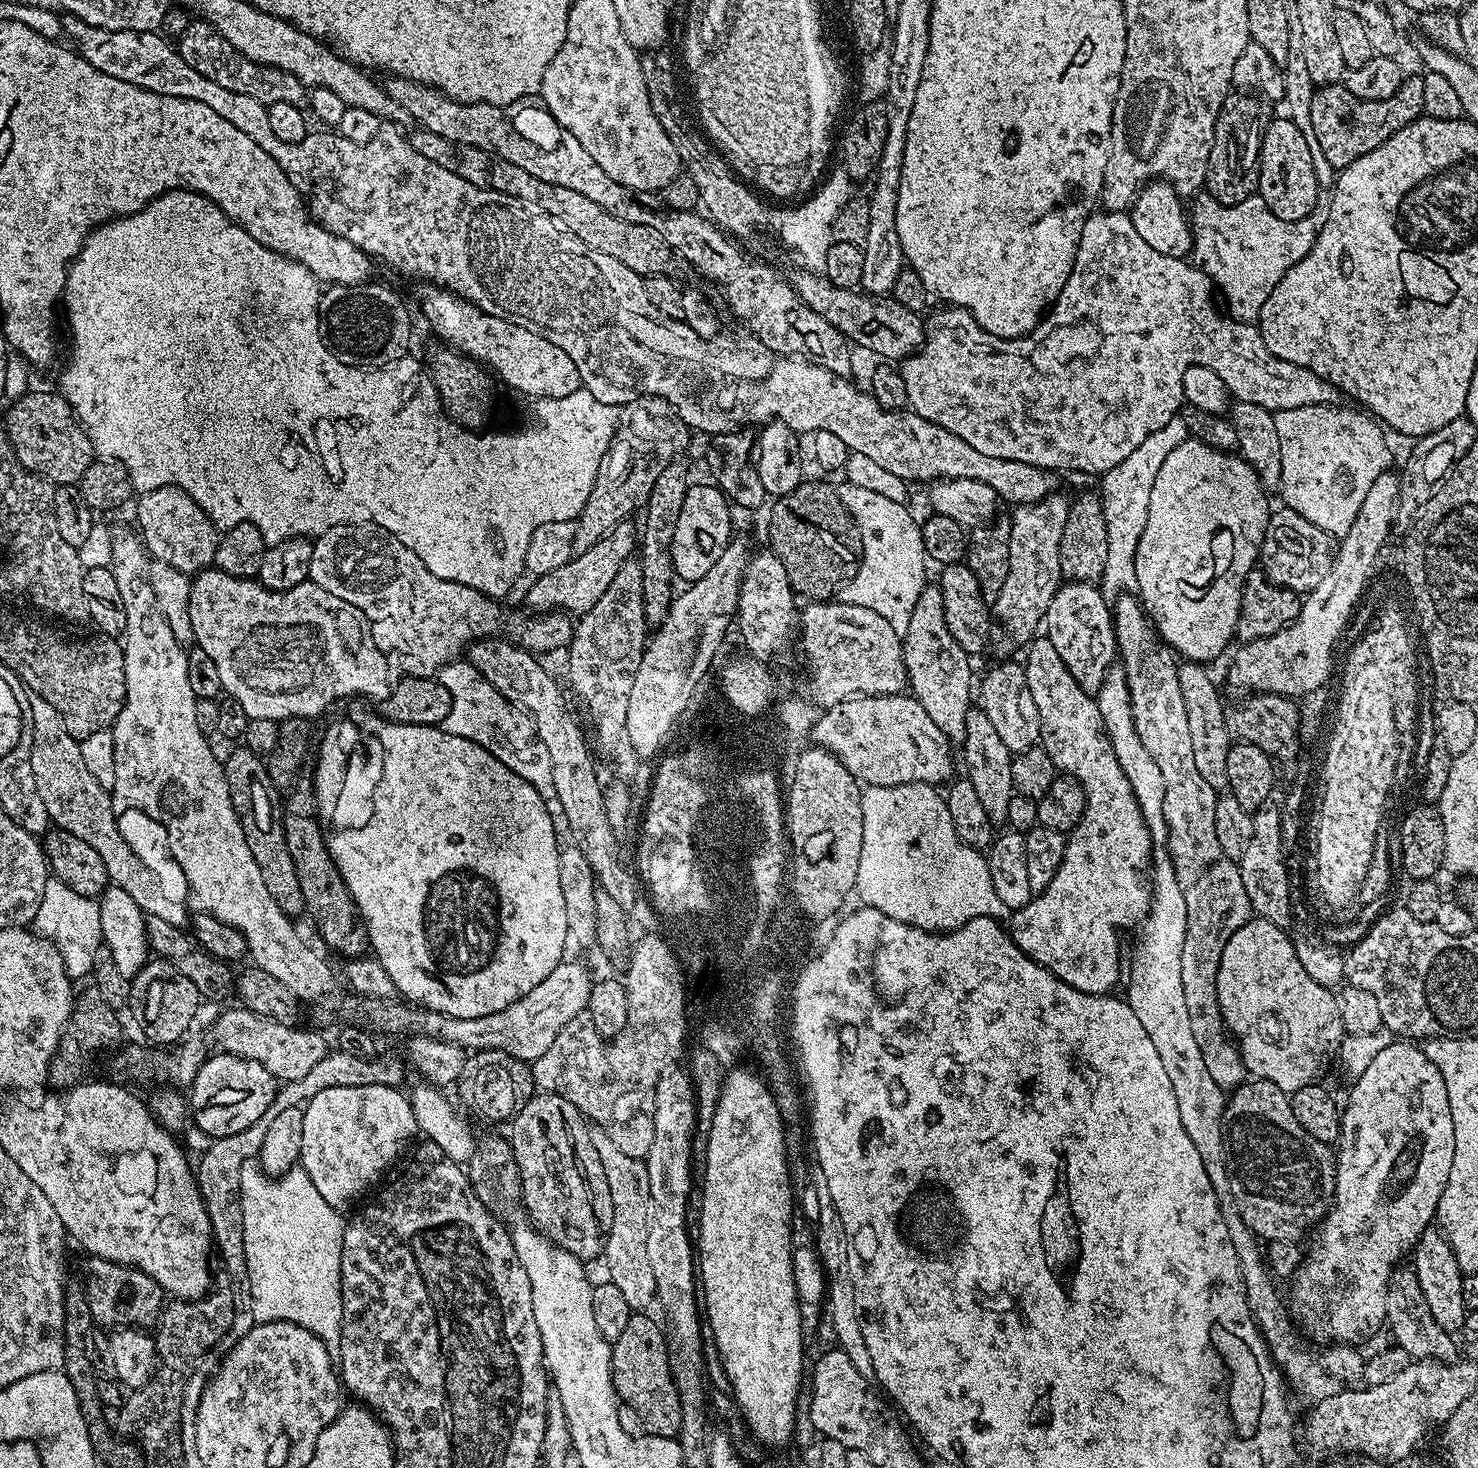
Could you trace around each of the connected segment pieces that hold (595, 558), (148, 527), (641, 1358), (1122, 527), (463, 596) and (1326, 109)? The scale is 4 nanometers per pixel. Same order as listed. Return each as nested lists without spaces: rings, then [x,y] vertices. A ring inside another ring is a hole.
[[[616,534],[603,536],[585,552],[576,552],[572,559],[558,566],[558,570],[550,570],[550,574],[535,577],[524,600],[530,607],[536,608],[532,610],[559,610],[565,614],[589,612],[606,592],[615,574],[629,561],[628,555],[632,556],[633,552],[634,544],[631,539],[619,540]]]
[[[171,486],[167,488],[155,488],[143,493],[139,499],[140,501],[136,504],[136,520],[140,523],[138,532],[142,537],[142,543],[147,555],[153,561],[165,564],[166,566],[172,566],[174,570],[185,574],[195,574],[215,561],[218,529],[209,520],[208,516],[205,515],[203,510],[181,488]]]
[[[632,1314],[622,1334],[611,1346],[612,1385],[617,1401],[636,1415],[641,1433],[673,1439],[680,1430],[680,1397],[668,1363],[665,1329],[661,1325],[659,1328],[648,1314]]]
[[[1173,418],[1162,430],[1150,434],[1142,445],[1124,458],[1122,462],[1103,473],[1102,494],[1100,493],[1103,528],[1105,530],[1103,570],[1101,581],[1104,583],[1110,572],[1124,572],[1132,576],[1133,562],[1136,557],[1138,538],[1145,526],[1146,510],[1149,508],[1150,489],[1153,480],[1161,469],[1167,454],[1177,448],[1185,439],[1181,424]]]
[[[336,524],[319,533],[311,545],[309,581],[364,613],[375,648],[387,657],[395,671],[397,668],[397,673],[435,677],[440,667],[451,664],[473,640],[495,637],[500,632],[500,608],[493,597],[430,574],[411,550],[377,524]],[[386,587],[388,596],[383,594]]]
[[[1419,75],[1405,79],[1398,86],[1394,94],[1390,94],[1390,98],[1382,98],[1381,100],[1355,100],[1352,96],[1345,93],[1343,87],[1336,86],[1320,86],[1315,89],[1316,93],[1308,96],[1308,127],[1307,131],[1312,132],[1312,136],[1316,139],[1316,148],[1320,151],[1320,156],[1329,164],[1333,170],[1339,170],[1350,166],[1350,162],[1354,162],[1358,158],[1362,158],[1362,154],[1370,154],[1370,150],[1374,150],[1378,146],[1382,146],[1382,142],[1386,142],[1394,134],[1398,134],[1398,130],[1402,130],[1407,124],[1413,124],[1414,121],[1421,119],[1422,116],[1422,79]]]

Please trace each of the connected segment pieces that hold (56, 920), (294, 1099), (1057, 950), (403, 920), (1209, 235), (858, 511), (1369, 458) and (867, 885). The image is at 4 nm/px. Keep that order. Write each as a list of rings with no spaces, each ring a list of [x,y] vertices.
[[[49,878],[46,882],[46,890],[42,890],[42,902],[38,906],[34,921],[35,931],[58,949],[64,968],[73,981],[80,982],[84,975],[87,977],[93,971],[94,952],[102,944],[102,920],[98,918],[99,909],[100,905],[93,897],[83,896],[74,890],[70,890],[70,886],[66,886],[66,882],[58,879]]]
[[[339,1050],[327,1053],[321,1062],[309,1071],[303,1078],[285,1081],[271,1100],[266,1113],[262,1114],[263,1120],[274,1122],[276,1118],[284,1113],[290,1112],[293,1107],[301,1107],[304,1103],[312,1100],[313,1096],[326,1089],[336,1089],[342,1086],[368,1086],[368,1085],[390,1085],[399,1087],[404,1078],[404,1066],[400,1059],[394,1056],[374,1056],[371,1058],[354,1057],[352,1054]]]
[[[1040,652],[1034,653],[1025,662],[1024,672],[1022,668],[1022,688],[1030,708],[1032,703],[1036,711],[1034,724],[1040,727],[1043,755],[1053,769],[1056,767],[1060,774],[1071,778],[1078,785],[1082,793],[1082,815],[1067,833],[1060,865],[1048,885],[1035,893],[1023,908],[1011,913],[1012,940],[1016,943],[1015,951],[1021,957],[1031,960],[1037,968],[1044,968],[1065,987],[1087,996],[1103,996],[1112,990],[1116,971],[1120,968],[1120,944],[1116,941],[1120,931],[1131,924],[1139,925],[1149,911],[1144,872],[1140,869],[1148,856],[1148,840],[1144,837],[1146,828],[1139,809],[1129,798],[1127,785],[1110,751],[1093,701],[1082,696],[1083,689],[1070,679],[1060,661],[1048,654],[1043,656]]]
[[[373,714],[373,716],[368,716],[365,720],[360,721],[336,720],[325,730],[324,737],[320,740],[320,757],[316,760],[316,800],[315,803],[317,805],[319,805],[318,803],[328,804],[328,824],[326,820],[328,853],[332,856],[332,861],[336,863],[336,868],[340,871],[348,887],[348,893],[352,895],[356,908],[360,911],[360,919],[363,920],[368,931],[368,943],[371,951],[374,953],[375,959],[379,960],[380,965],[386,970],[386,974],[390,974],[397,993],[405,1001],[411,1002],[416,1006],[432,1008],[435,1012],[441,1012],[454,1018],[482,1018],[486,1014],[494,1014],[498,1010],[506,1010],[506,1006],[510,1006],[514,1002],[521,1000],[526,994],[530,994],[530,990],[534,990],[534,986],[538,986],[538,982],[546,979],[550,974],[550,970],[557,968],[565,959],[566,914],[562,910],[562,888],[558,886],[560,848],[558,847],[558,839],[552,826],[551,817],[547,812],[545,797],[538,790],[534,790],[534,786],[530,786],[530,782],[518,778],[518,774],[514,774],[514,770],[510,770],[510,766],[502,766],[502,762],[498,762],[498,758],[494,758],[494,754],[490,754],[490,750],[482,750],[482,746],[478,746],[466,738],[458,738],[454,734],[445,732],[443,727],[440,726],[430,724],[395,724],[392,720],[385,720],[379,714]]]
[[[1259,198],[1225,205],[1204,200],[1190,208],[1190,256],[1205,262],[1208,271],[1220,281],[1219,286],[1227,292],[1231,319],[1255,321],[1270,290],[1312,249],[1314,228],[1308,220],[1287,224],[1274,218]]]
[[[852,484],[844,486],[842,490],[839,489],[838,499],[846,509],[847,515],[854,521],[854,532],[858,537],[858,567],[853,572],[852,579],[839,589],[839,599],[845,604],[870,610],[875,616],[879,616],[885,625],[893,624],[897,630],[903,629],[922,591],[922,583],[920,584],[919,578],[916,577],[916,567],[919,566],[920,560],[922,561],[922,552],[918,547],[917,533],[908,525],[908,516],[904,513],[905,505],[892,502],[878,493]]]
[[[1304,404],[1275,413],[1270,420],[1274,448],[1280,451],[1280,496],[1285,506],[1333,538],[1345,536],[1366,490],[1389,467],[1375,430],[1356,412]]]
[[[914,784],[890,785],[886,788],[865,787],[864,797],[858,800],[858,851],[854,856],[854,884],[856,880],[856,896],[861,900],[865,909],[880,912],[884,916],[889,916],[892,920],[897,920],[899,924],[907,924],[909,929],[933,934],[943,934],[951,932],[954,928],[963,928],[974,920],[993,918],[992,916],[1005,915],[1006,909],[992,890],[992,879],[988,873],[988,865],[983,855],[976,853],[977,849],[972,846],[965,846],[957,842],[947,831],[940,829],[942,818],[933,815],[933,808],[928,805],[931,795],[923,787]]]

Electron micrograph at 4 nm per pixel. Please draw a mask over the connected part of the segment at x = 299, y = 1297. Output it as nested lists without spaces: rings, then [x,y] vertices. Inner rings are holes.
[[[255,1159],[246,1161],[242,1166],[240,1200],[248,1271],[247,1297],[255,1323],[294,1322],[314,1333],[329,1350],[339,1349],[342,1320],[340,1259],[345,1218],[330,1207],[322,1194],[318,1194],[304,1168],[300,1172],[283,1172],[273,1178]]]

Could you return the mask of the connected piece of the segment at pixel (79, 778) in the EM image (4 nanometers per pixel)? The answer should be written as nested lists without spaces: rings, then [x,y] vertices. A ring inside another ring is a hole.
[[[29,695],[27,699],[26,712],[30,717],[30,732],[32,728],[30,770],[33,771],[34,786],[41,795],[49,821],[55,827],[74,834],[74,838],[86,842],[91,849],[96,850],[102,862],[106,864],[109,881],[115,887],[126,890],[126,894],[130,894],[130,898],[138,902],[145,916],[162,918],[171,924],[187,925],[190,920],[189,909],[183,903],[170,902],[159,893],[160,886],[154,874],[130,850],[130,846],[119,833],[116,825],[117,813],[112,811],[109,789],[103,788],[98,778],[94,778],[94,774],[86,770],[86,762],[82,762],[80,741],[66,734],[62,726],[62,718],[58,710],[50,706],[50,702],[34,695]],[[30,715],[32,715],[32,720]]]

